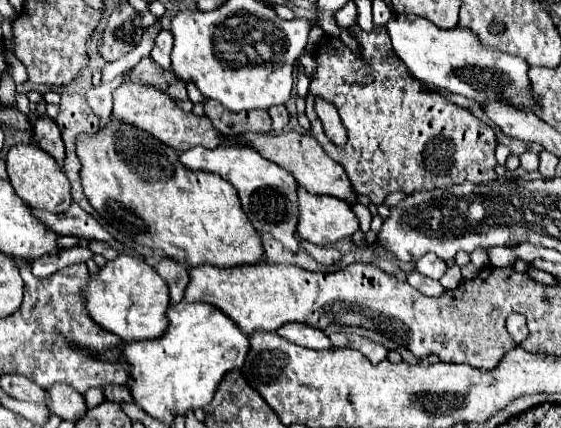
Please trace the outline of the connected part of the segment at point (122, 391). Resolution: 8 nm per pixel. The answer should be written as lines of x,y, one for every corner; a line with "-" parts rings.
105,385
105,387
101,387
101,391
103,391
107,401
117,401
117,403
133,401
127,387
123,387
123,385

